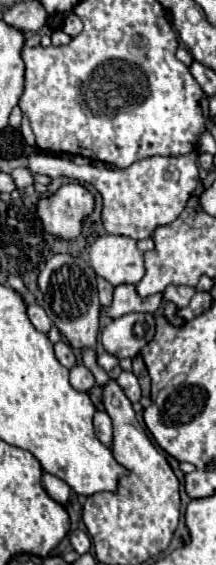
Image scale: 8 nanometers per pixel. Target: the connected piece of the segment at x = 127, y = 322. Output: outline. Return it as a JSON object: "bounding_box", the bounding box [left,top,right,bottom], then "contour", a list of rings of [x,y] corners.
{"bounding_box":[101,314,153,358],"contour":[[[129,314],[113,320],[101,332],[101,342],[107,354],[117,358],[135,358],[139,350],[153,338],[153,314]]]}

